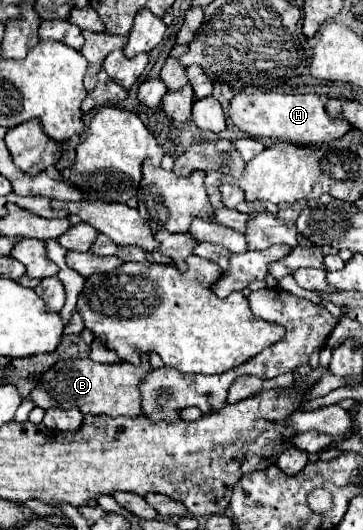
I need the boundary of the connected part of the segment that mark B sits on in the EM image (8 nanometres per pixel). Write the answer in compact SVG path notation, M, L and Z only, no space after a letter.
M142 356L140 364L114 362L98 364L90 358L60 360L46 374L42 374L30 392L34 406L48 408L78 408L82 414L106 414L106 416L138 416L140 410L140 392L138 382L150 370L148 360Z

